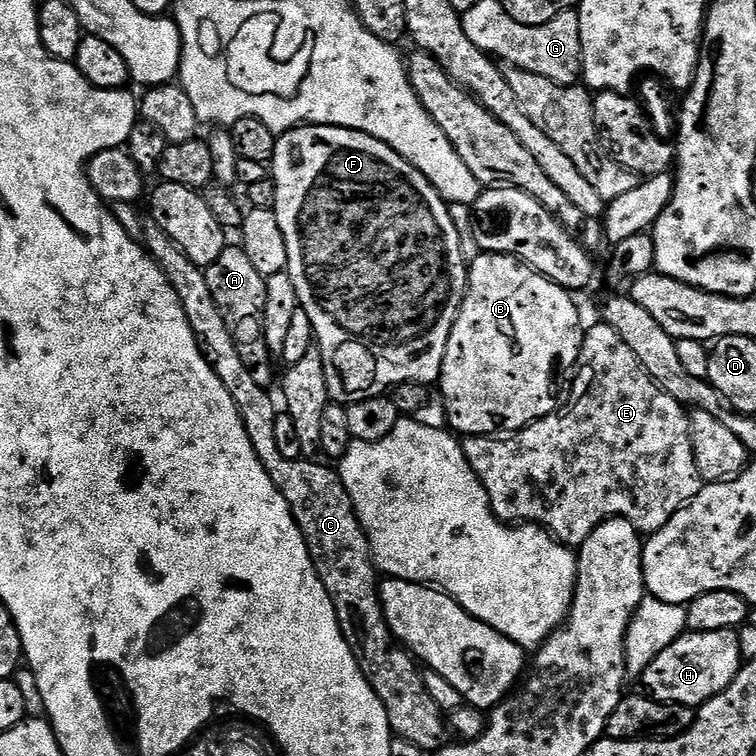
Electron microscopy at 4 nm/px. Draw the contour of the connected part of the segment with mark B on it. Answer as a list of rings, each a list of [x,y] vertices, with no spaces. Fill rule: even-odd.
[[[486,252],[471,261],[468,293],[454,322],[454,330],[450,330],[438,381],[440,396],[448,411],[447,427],[453,433],[464,438],[499,437],[518,432],[556,411],[561,399],[556,383],[563,372],[571,373],[577,367],[586,331],[585,325],[580,325],[580,308],[572,296],[569,289],[555,284],[516,256]]]

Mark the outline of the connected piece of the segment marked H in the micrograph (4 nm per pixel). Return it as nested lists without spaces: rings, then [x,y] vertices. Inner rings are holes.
[[[737,629],[685,631],[673,644],[666,646],[666,650],[662,650],[662,654],[658,654],[650,666],[646,666],[642,677],[643,691],[663,704],[681,704],[697,709],[710,698],[722,694],[722,690],[734,682],[741,663]]]

